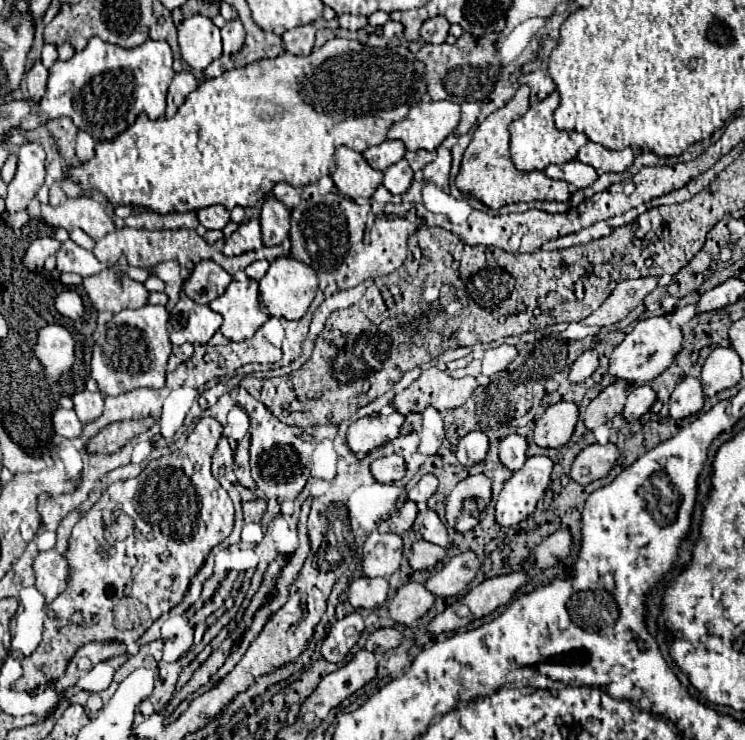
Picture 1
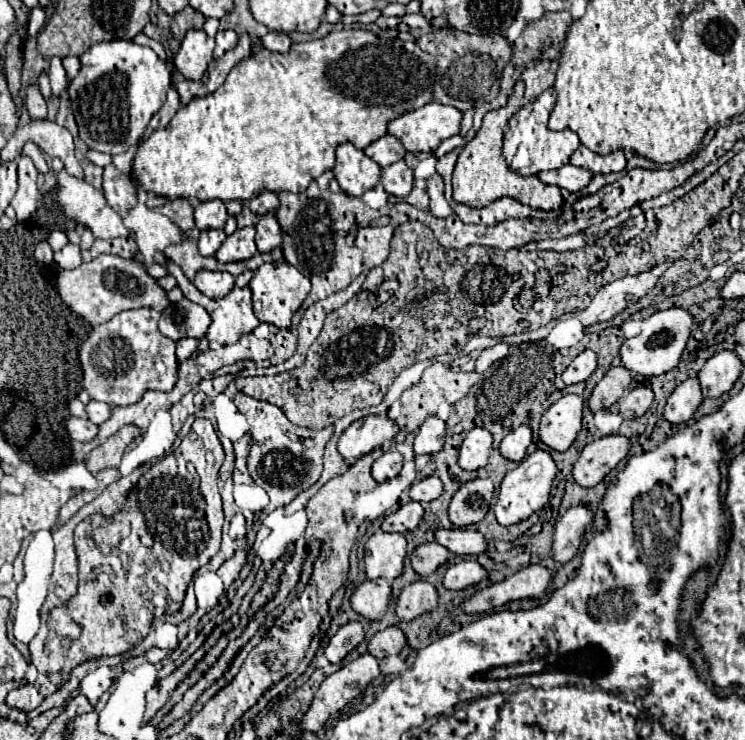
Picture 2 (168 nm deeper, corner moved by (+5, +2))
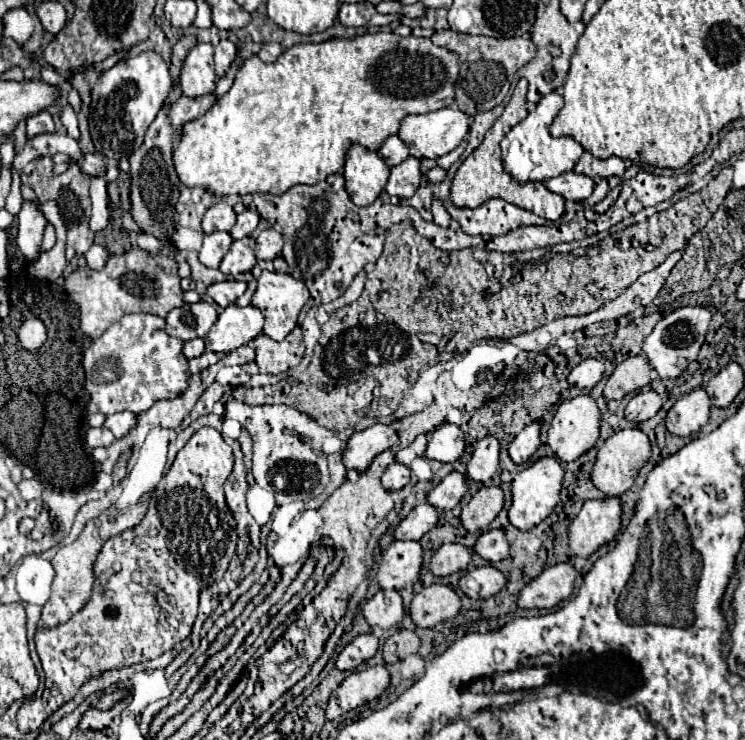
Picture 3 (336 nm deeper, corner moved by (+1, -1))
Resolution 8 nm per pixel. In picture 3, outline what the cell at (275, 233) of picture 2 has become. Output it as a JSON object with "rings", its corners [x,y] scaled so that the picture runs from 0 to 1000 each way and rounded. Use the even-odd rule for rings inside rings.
{"rings":[[[358,308],[345,319],[342,346],[345,346],[345,351],[366,351],[366,349],[377,346],[377,335],[380,335],[377,316],[369,314],[366,308]]]}

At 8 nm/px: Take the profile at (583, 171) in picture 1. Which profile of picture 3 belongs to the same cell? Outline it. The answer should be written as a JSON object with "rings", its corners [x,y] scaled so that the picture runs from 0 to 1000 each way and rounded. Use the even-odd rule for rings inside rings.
{"rings":[[[758,232],[748,241],[740,241],[732,246],[732,251],[761,268],[761,270],[769,270],[769,273],[783,273],[793,265],[796,254],[799,254],[799,246],[791,241],[791,238],[780,238],[780,235],[772,235],[772,232]]]}

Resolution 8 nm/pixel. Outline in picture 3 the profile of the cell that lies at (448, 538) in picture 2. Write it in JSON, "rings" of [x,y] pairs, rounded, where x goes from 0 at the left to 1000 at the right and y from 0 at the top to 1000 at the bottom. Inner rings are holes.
{"rings":[[[675,716],[648,719],[638,735],[638,746],[656,759],[678,757],[683,751],[683,730]]]}

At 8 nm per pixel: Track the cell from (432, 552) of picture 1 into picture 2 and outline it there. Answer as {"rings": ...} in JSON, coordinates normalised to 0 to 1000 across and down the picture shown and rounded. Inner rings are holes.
{"rings":[[[568,734],[562,739],[557,739],[557,745],[552,747],[552,764],[554,769],[565,777],[565,780],[573,780],[579,777],[587,766],[597,764],[608,750],[589,734]]]}

